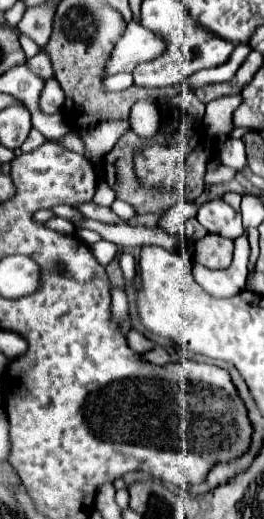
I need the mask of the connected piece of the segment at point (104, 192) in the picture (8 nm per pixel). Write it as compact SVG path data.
M99 182L93 200L95 200L99 206L111 206L113 200L115 200L115 192L113 192L105 182Z

